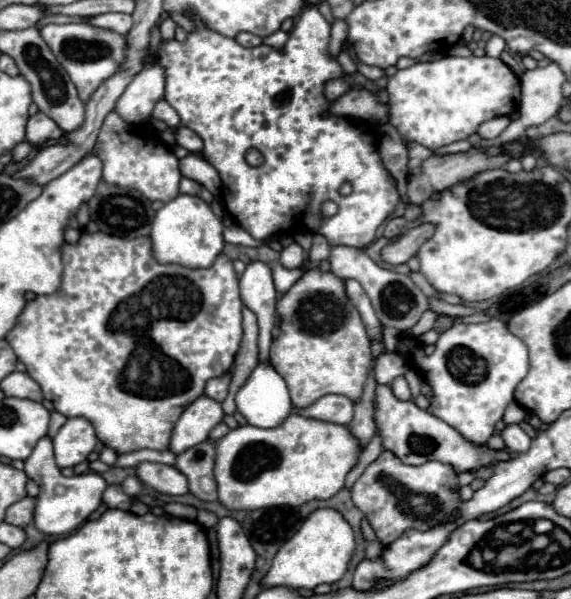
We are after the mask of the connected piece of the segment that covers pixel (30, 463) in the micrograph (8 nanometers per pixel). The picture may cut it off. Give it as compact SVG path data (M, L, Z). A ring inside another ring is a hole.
M49 435L39 439L39 443L35 445L31 457L25 461L25 473L29 479L33 479L39 485L33 523L45 535L61 537L75 531L101 505L103 491L107 489L107 483L99 473L83 473L77 477L65 477L61 469L55 465L53 441Z

